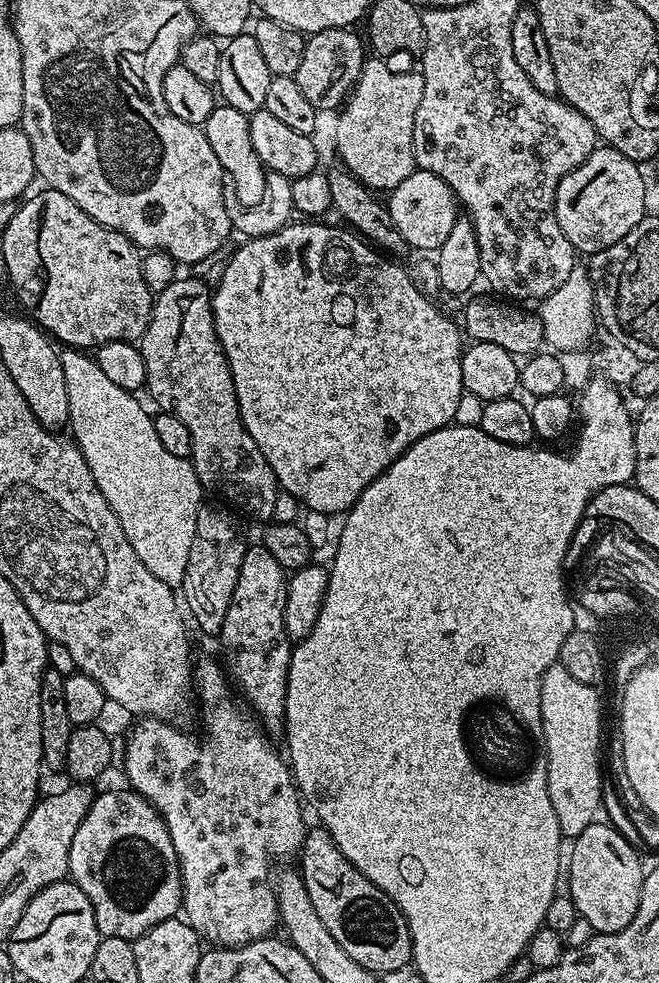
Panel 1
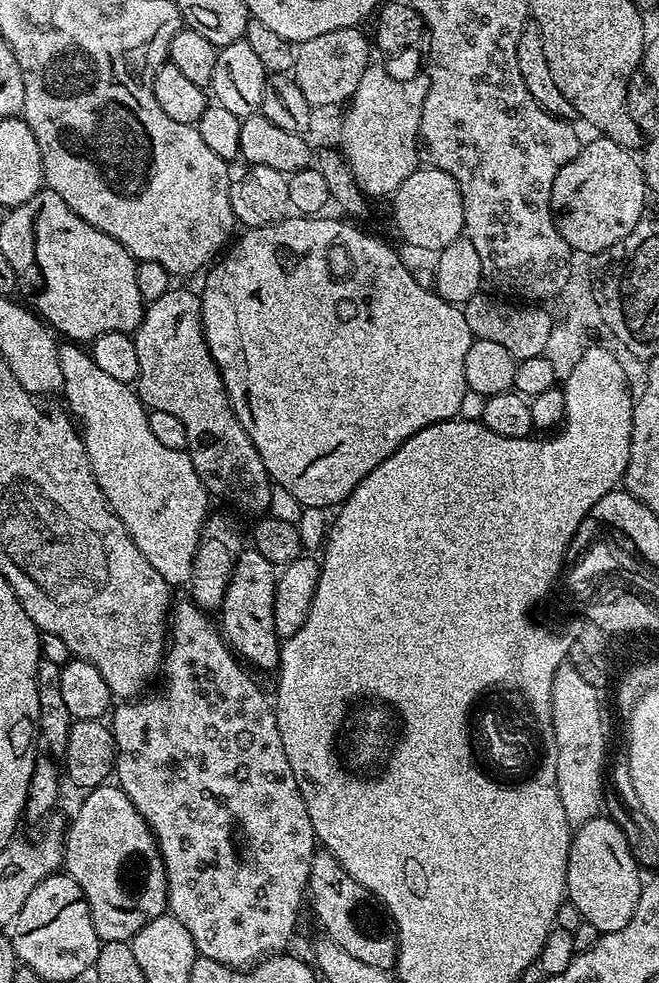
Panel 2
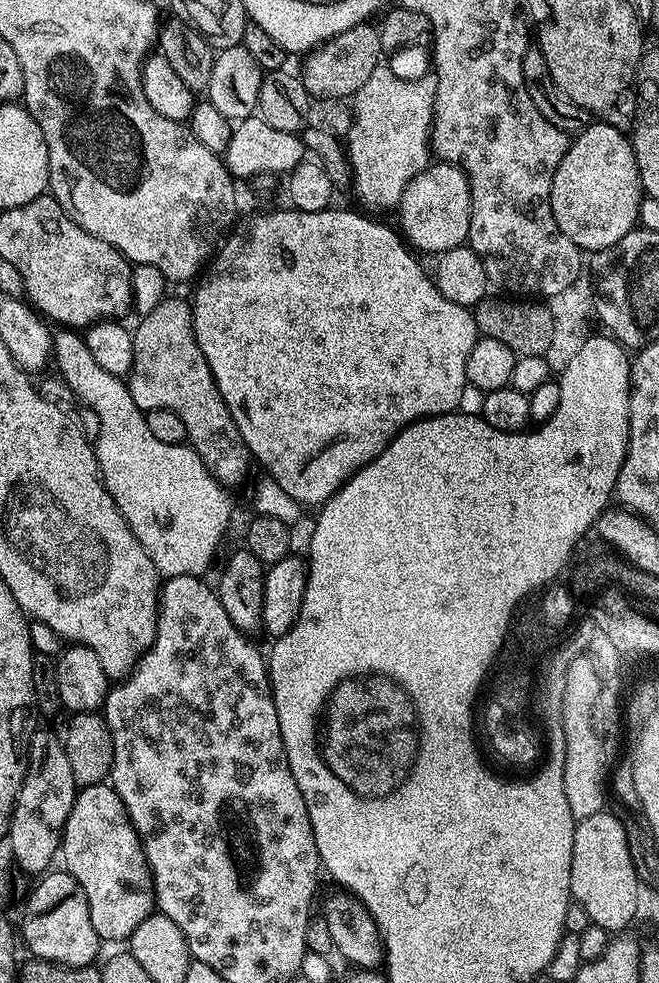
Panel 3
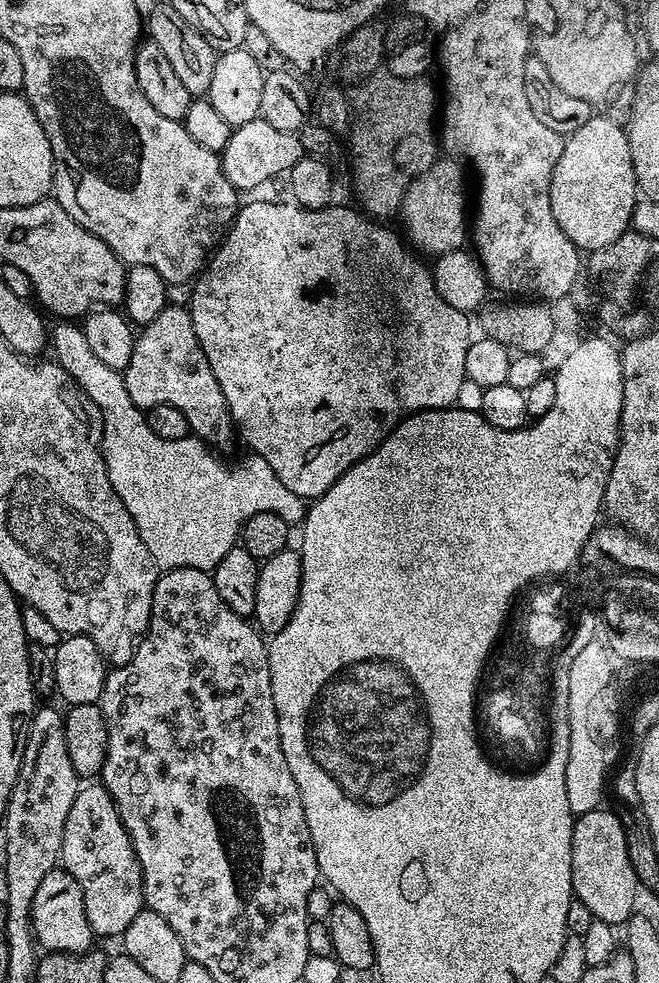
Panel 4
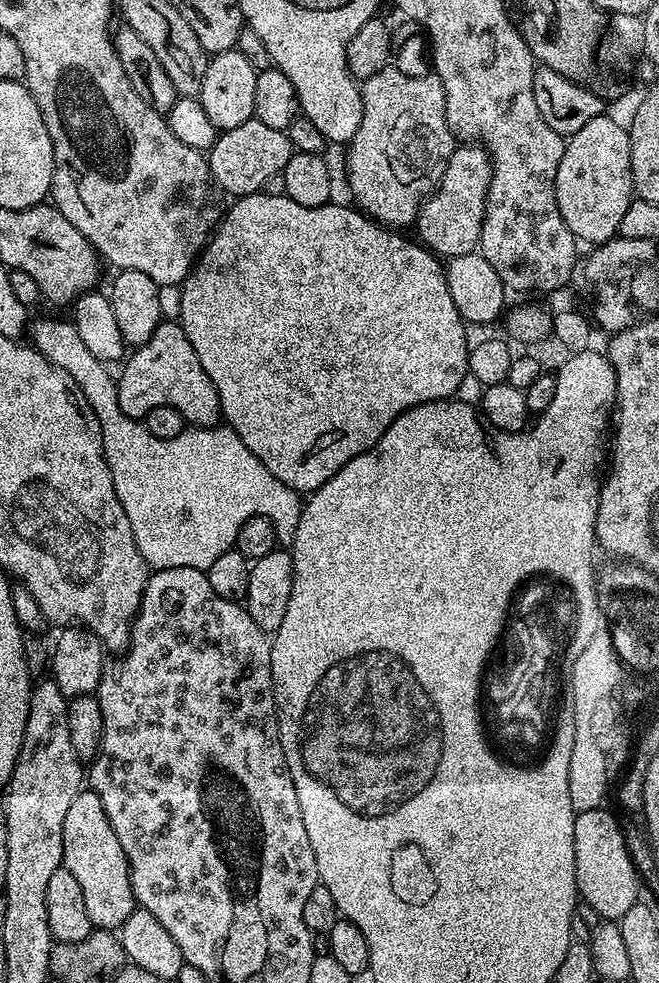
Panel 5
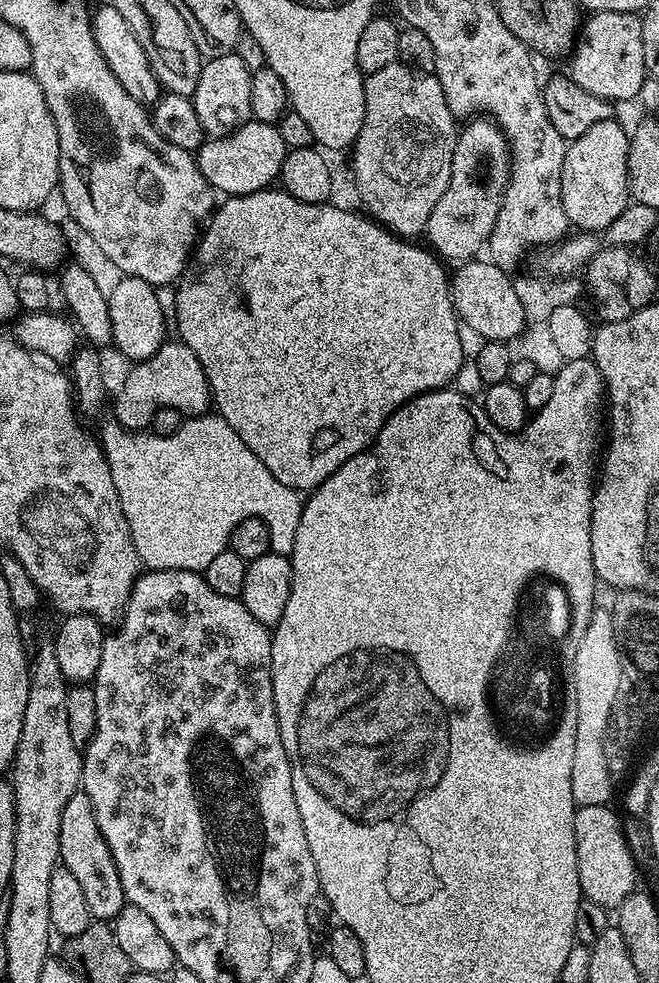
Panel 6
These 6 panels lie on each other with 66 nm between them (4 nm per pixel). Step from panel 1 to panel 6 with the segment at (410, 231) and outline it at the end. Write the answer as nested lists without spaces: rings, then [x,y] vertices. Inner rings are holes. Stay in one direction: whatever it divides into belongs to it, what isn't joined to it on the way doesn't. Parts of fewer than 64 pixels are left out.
[[[472,118],[465,124],[468,125],[459,129],[456,138],[446,194],[438,198],[438,206],[434,206],[434,214],[430,214],[426,229],[431,251],[445,261],[463,262],[479,257],[485,251],[498,218],[498,210],[504,201],[508,177],[512,175],[508,142],[496,121]]]

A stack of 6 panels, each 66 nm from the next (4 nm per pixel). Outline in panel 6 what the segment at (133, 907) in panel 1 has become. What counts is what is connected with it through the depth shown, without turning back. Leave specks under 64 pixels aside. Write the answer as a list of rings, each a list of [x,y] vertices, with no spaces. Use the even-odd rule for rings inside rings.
[[[83,790],[76,792],[74,798],[66,802],[66,810],[62,810],[60,864],[66,870],[70,870],[70,874],[74,874],[74,879],[80,883],[93,921],[111,922],[115,920],[116,915],[126,903],[122,890],[122,878],[118,878],[118,866],[114,866],[110,846],[106,846],[106,838],[102,838],[102,830],[98,830],[90,806],[90,798]]]

